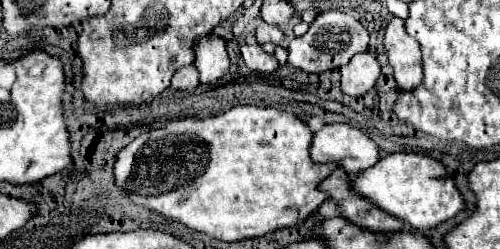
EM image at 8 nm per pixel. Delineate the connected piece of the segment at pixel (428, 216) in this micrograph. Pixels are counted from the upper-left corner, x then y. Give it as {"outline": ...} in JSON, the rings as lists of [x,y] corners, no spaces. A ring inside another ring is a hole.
{"outline":[[[394,153],[380,157],[374,167],[362,171],[358,177],[352,179],[352,189],[358,191],[362,197],[370,199],[376,207],[402,219],[418,231],[434,229],[446,219],[464,211],[466,207],[464,197],[458,191],[452,175],[446,171],[444,163],[428,155],[416,153]]]}

